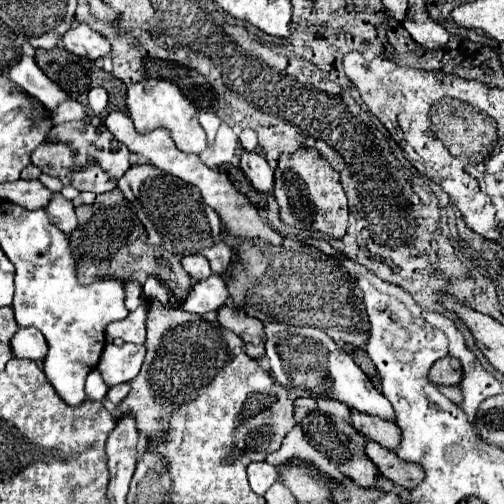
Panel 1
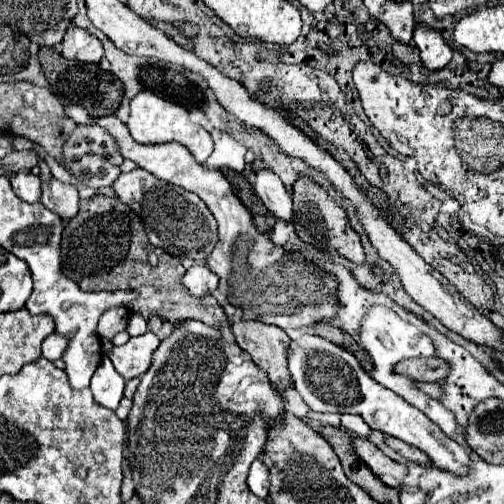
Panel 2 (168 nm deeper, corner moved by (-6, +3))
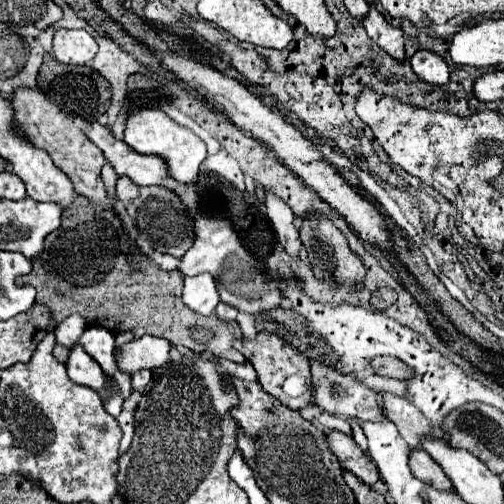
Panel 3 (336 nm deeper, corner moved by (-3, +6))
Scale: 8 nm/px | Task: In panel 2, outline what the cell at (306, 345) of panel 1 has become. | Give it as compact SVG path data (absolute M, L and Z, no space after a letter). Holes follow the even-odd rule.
M312 333L302 335L302 343L292 341L288 349L288 369L294 377L294 387L316 413L354 413L360 415L372 429L378 429L390 437L406 441L412 447L424 451L432 463L454 475L470 473L470 455L454 439L446 437L442 429L424 417L422 411L406 403L390 389L376 383L360 365L360 361L346 349Z

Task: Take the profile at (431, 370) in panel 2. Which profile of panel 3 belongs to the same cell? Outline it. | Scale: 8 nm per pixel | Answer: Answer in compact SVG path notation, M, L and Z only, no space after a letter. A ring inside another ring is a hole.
M391 356L373 358L371 368L379 376L389 376L389 378L397 378L397 380L407 380L407 378L411 378L415 374L411 366L407 366L399 358L391 358Z

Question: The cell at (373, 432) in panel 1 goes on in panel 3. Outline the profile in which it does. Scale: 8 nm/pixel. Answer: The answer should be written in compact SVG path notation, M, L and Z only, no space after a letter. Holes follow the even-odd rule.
M411 450L411 454L409 454L409 468L411 468L411 472L419 480L427 482L429 486L453 490L451 480L441 472L441 466L435 460L431 460L431 456L427 452L423 452L423 450Z

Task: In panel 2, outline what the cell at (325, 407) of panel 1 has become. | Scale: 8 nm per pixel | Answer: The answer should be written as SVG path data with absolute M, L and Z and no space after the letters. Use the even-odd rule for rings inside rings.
M342 415L342 427L356 433L358 437L368 437L370 435L370 427L364 423L364 419L360 415Z

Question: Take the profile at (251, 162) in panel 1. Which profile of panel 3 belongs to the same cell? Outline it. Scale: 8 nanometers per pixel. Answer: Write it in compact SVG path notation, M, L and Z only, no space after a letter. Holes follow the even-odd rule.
M273 192L265 194L265 208L267 208L267 216L269 216L273 230L279 238L279 242L283 244L285 252L289 256L297 256L301 240L299 240L299 230L295 226L293 210L283 200L279 200Z

